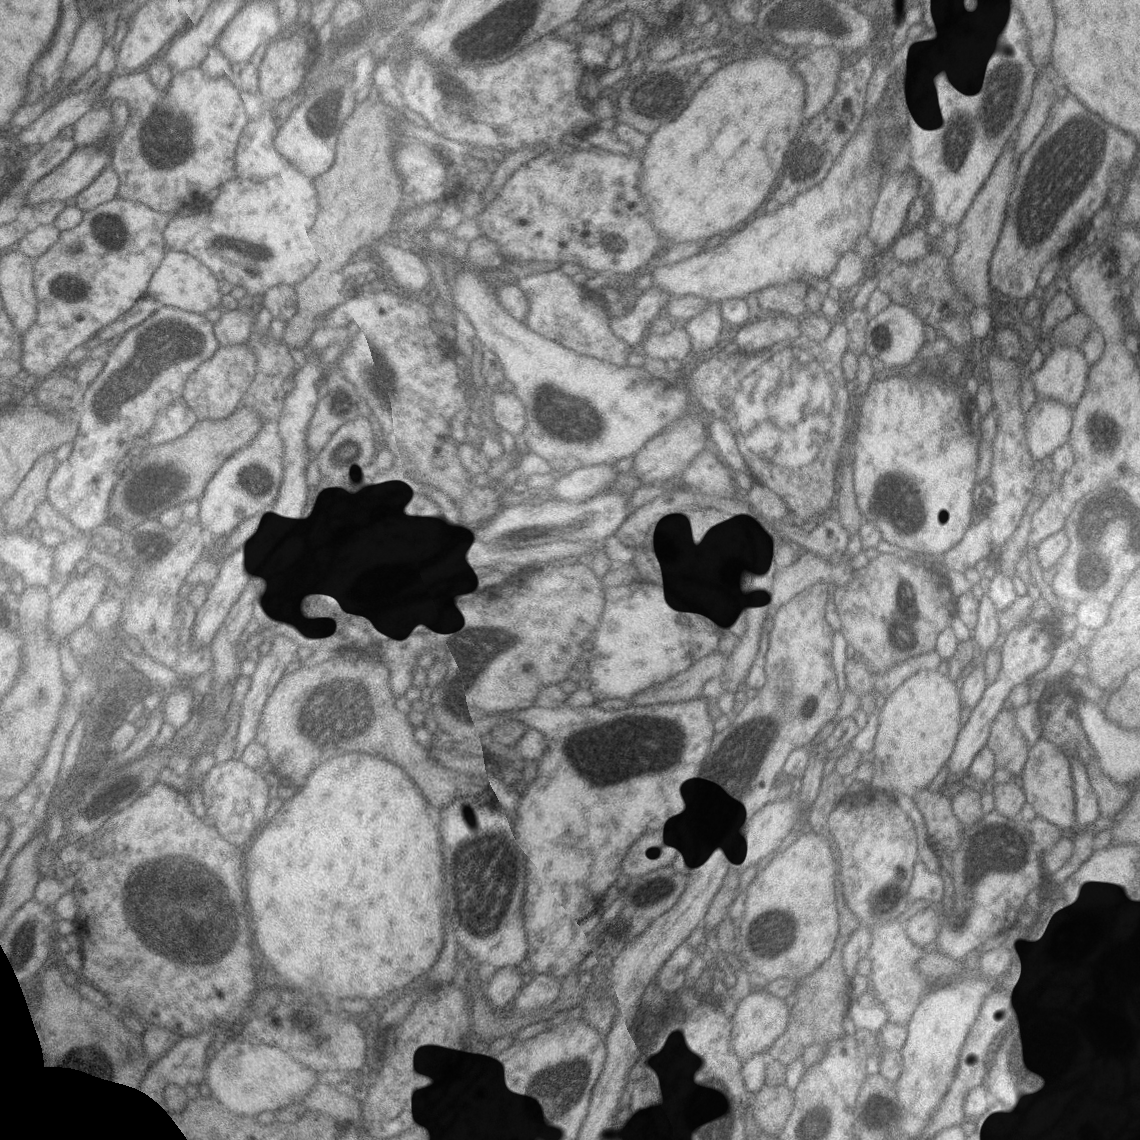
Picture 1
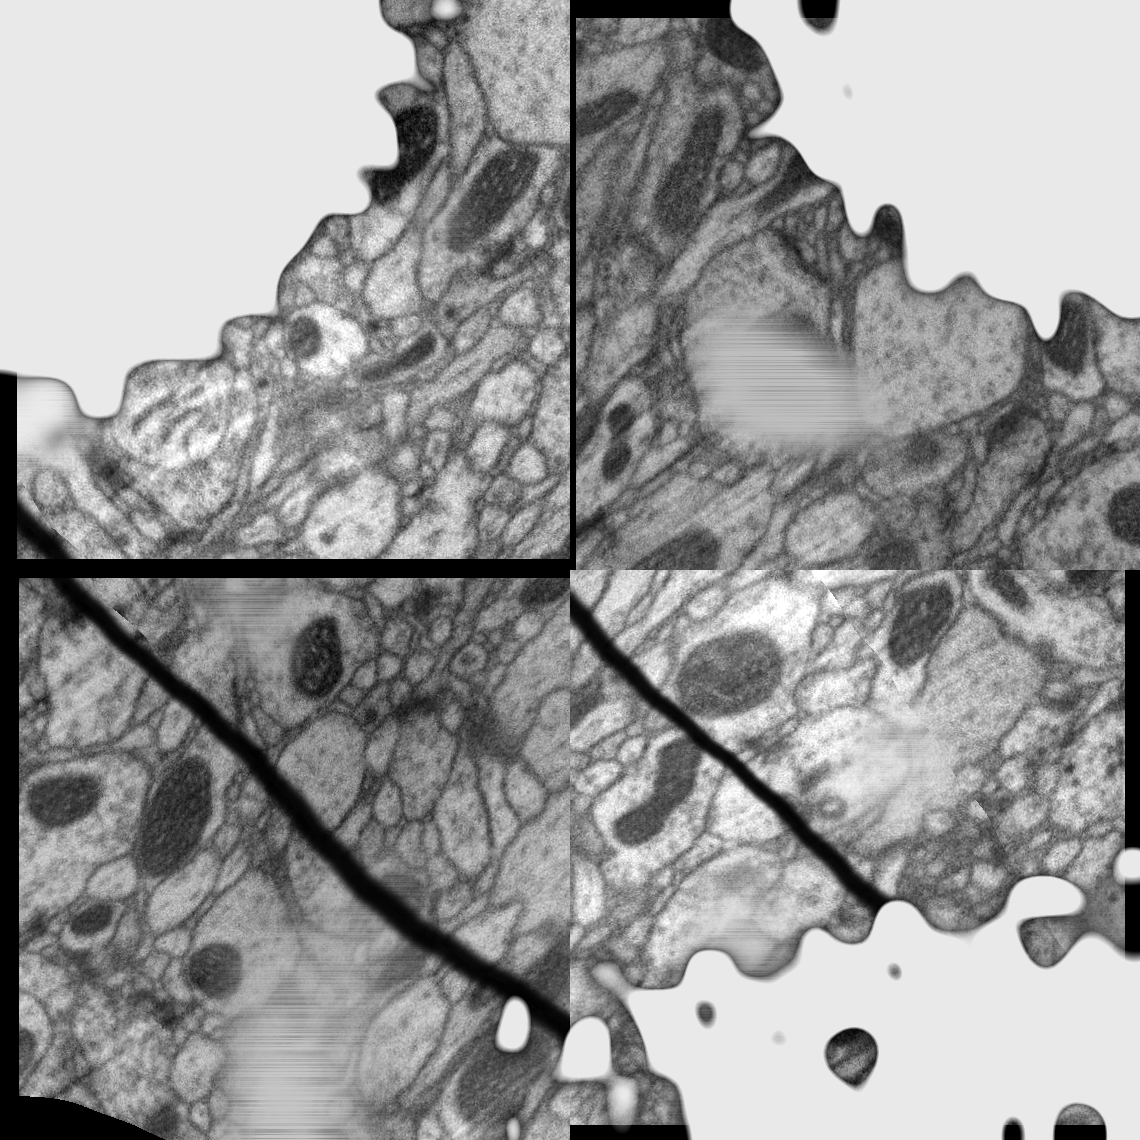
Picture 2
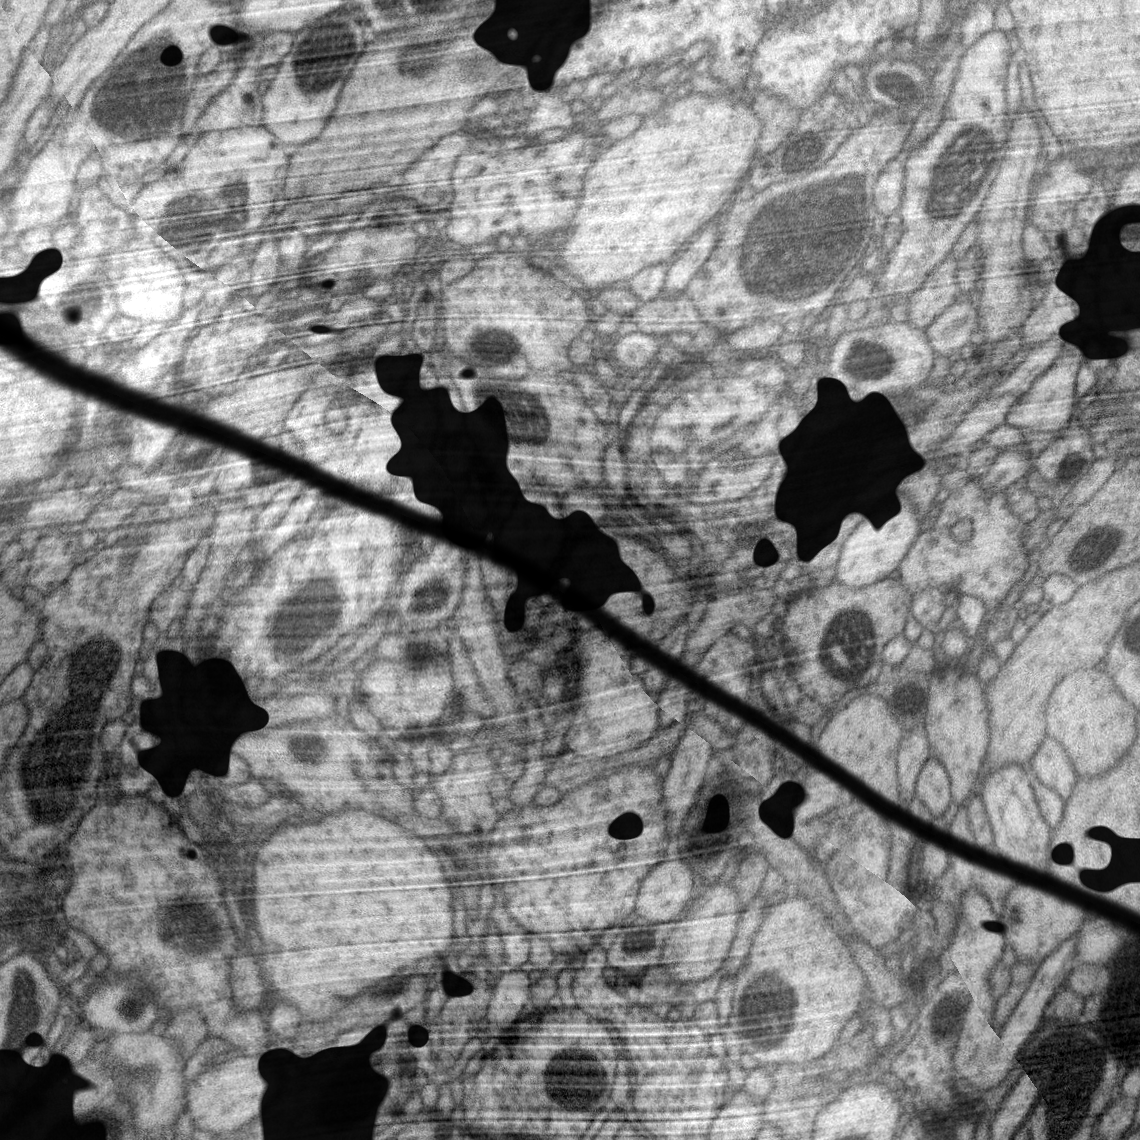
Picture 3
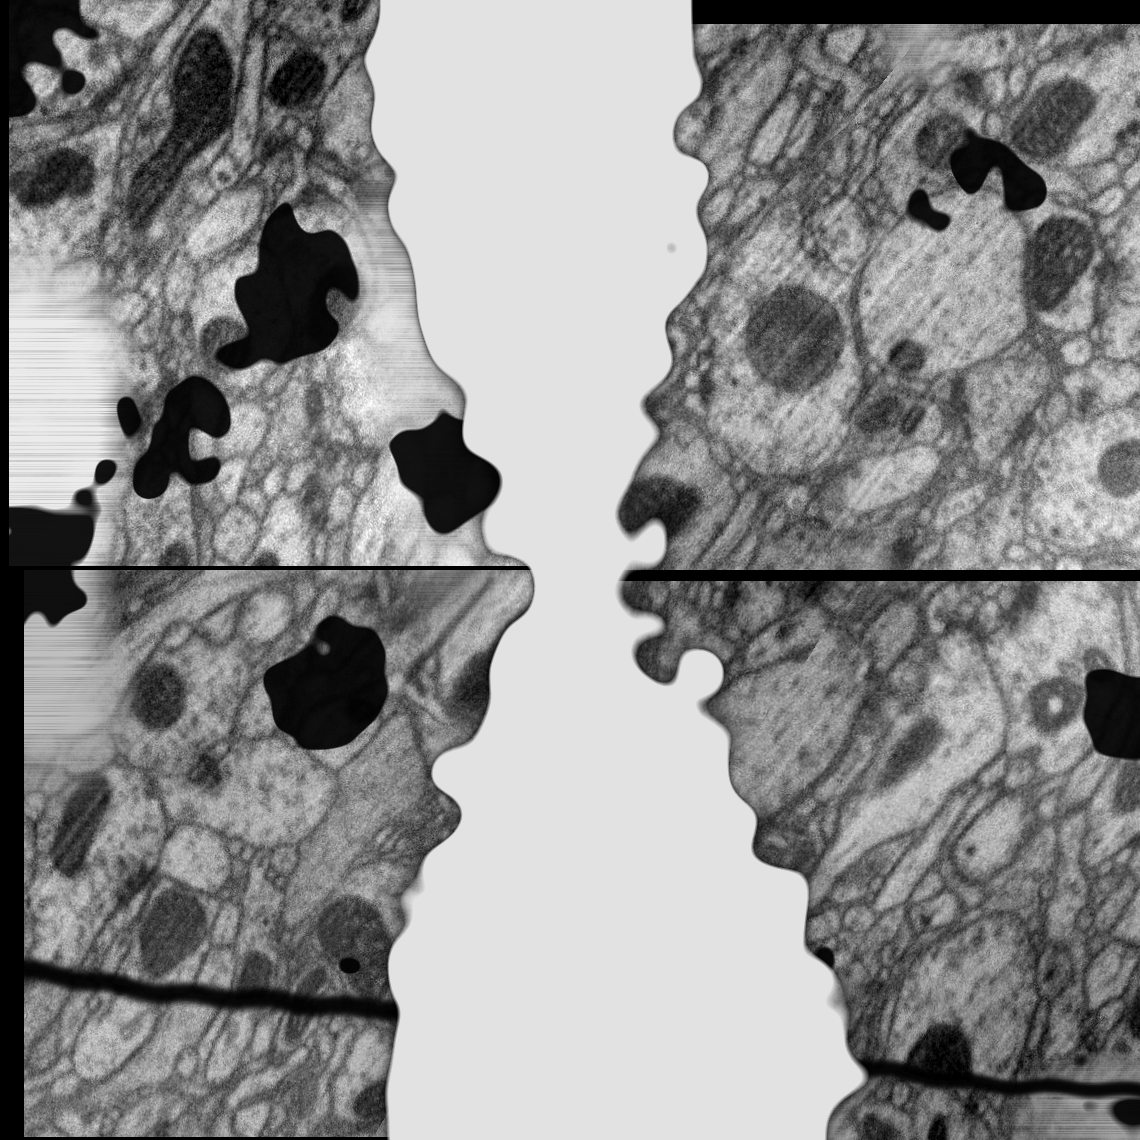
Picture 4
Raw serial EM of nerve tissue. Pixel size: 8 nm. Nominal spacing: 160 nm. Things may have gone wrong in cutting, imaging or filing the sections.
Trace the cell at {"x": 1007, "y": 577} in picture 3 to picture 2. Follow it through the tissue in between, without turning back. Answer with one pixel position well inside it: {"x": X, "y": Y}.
{"x": 434, "y": 547}

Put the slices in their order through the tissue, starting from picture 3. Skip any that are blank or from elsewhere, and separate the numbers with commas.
3, 2, 1, 4

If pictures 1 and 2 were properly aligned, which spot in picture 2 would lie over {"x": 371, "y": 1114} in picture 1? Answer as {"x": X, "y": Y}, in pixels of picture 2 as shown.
{"x": 962, "y": 530}

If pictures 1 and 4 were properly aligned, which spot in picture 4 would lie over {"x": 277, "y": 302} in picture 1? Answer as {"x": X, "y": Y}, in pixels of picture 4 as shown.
{"x": 274, "y": 864}

